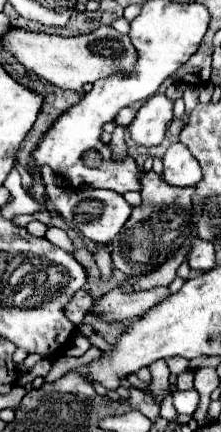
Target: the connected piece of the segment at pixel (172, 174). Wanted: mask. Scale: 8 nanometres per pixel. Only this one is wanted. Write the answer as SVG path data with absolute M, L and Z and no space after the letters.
M175 143L163 157L163 179L175 187L195 187L201 181L201 167L183 143Z

